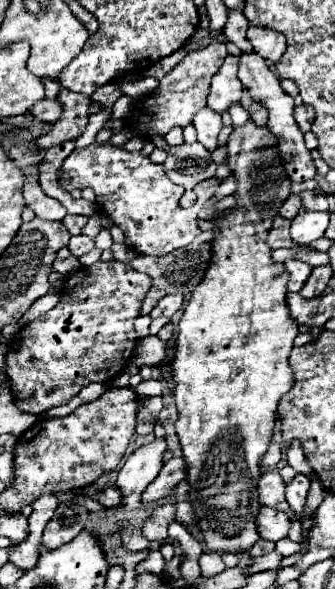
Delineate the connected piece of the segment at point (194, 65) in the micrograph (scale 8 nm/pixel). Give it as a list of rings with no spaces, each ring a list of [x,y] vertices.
[[[212,42],[204,50],[192,50],[192,52],[188,52],[184,56],[184,60],[170,74],[166,74],[160,80],[158,88],[150,96],[138,100],[138,102],[154,102],[154,108],[156,108],[154,118],[148,124],[144,124],[144,130],[146,132],[156,130],[160,134],[166,134],[174,126],[180,126],[180,128],[188,126],[192,122],[194,114],[200,108],[206,106],[206,98],[208,98],[208,92],[210,92],[210,80],[220,70],[226,54],[228,52],[226,52],[226,46],[222,42]]]

